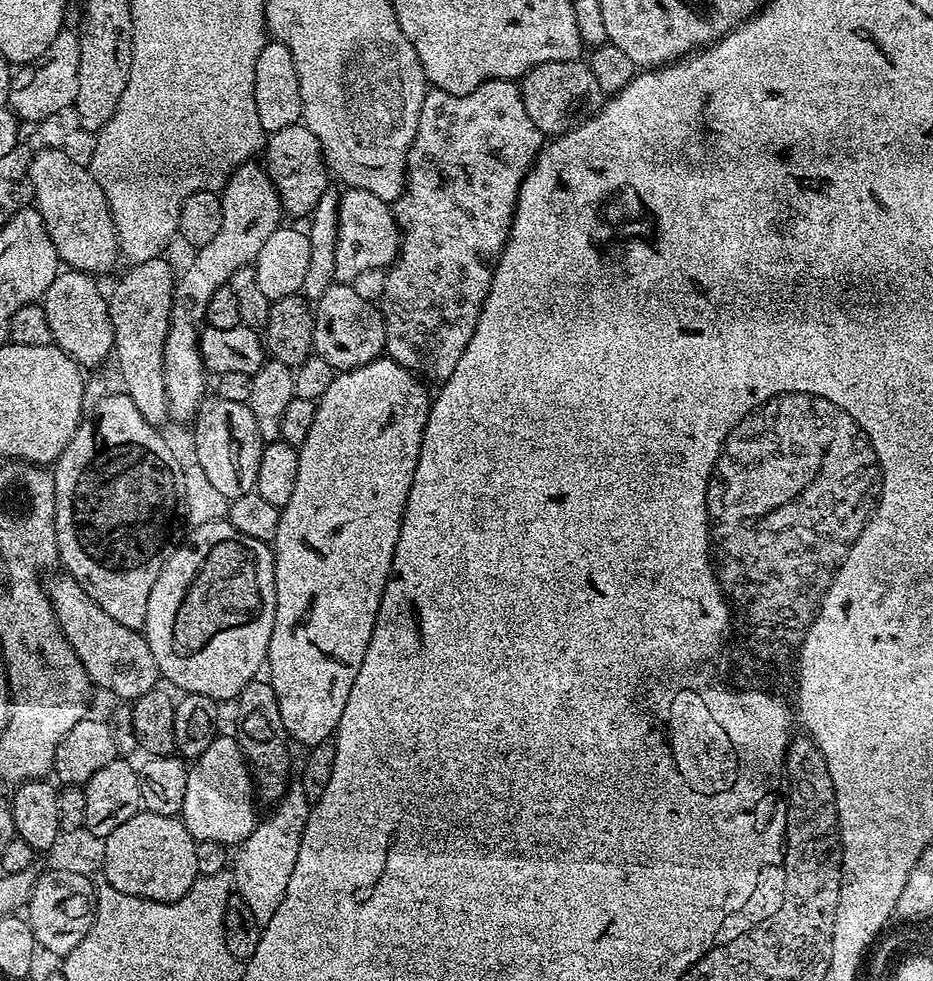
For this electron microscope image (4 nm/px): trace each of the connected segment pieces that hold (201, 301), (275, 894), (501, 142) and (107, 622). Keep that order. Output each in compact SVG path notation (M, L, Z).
M256 162L241 164L225 182L219 198L222 202L222 230L218 230L218 234L214 234L214 238L210 238L206 246L198 249L196 257L189 262L188 269L181 276L179 273L172 293L172 313L168 319L168 333L164 339L164 389L168 399L166 405L168 415L173 421L175 419L191 421L200 409L200 401L206 395L204 389L206 369L200 357L200 334L206 314L206 302L210 302L214 290L225 287L231 281L233 274L239 268L247 268L255 261L258 250L262 250L262 242L266 242L266 238L270 238L270 234L274 234L274 230L282 224L280 196L271 184L267 171L261 165L259 168Z
M289 741L288 756L291 758L287 790L281 800L273 807L274 812L264 821L259 821L250 835L237 845L230 862L230 874L233 878L237 895L248 905L255 921L261 926L268 924L285 897L287 883L293 874L298 860L298 851L302 834L309 822L312 801L303 789L302 773L307 763L310 746L296 741Z
M487 80L470 94L459 96L450 94L441 88L429 87L422 102L422 114L418 118L418 130L414 134L412 149L408 152L408 175L403 194L394 202L396 225L400 228L400 253L396 261L387 269L388 277L384 280L384 293L378 299L378 307L384 319L386 354L394 362L398 362L406 370L416 373L425 381L443 382L454 374L454 366L458 366L458 358L470 346L470 338L474 338L474 330L478 326L478 318L484 309L484 299L492 285L492 268L490 261L499 257L504 250L504 243L508 241L508 232L512 228L512 215L516 212L516 199L520 193L522 182L526 174L537 163L538 157L546 143L543 132L530 122L530 114L526 114L526 106L522 102L519 83L515 80Z
M67 574L59 575L47 581L48 600L66 642L70 642L74 654L78 654L93 685L97 689L112 691L124 702L142 698L142 694L157 687L162 680L160 667L154 662L154 650L150 650L143 631L114 622L114 618L110 618L110 614L106 614L106 610L82 590L77 580Z

